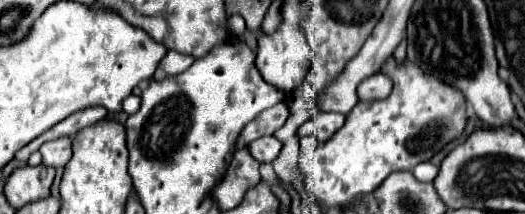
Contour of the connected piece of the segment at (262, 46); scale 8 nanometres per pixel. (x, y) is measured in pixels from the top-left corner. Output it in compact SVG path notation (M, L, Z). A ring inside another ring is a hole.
M281 24L273 34L259 38L255 64L261 72L261 76L271 86L275 86L279 92L283 92L287 96L289 92L299 88L301 82L305 80L311 56L313 56L313 52L309 52L309 44L305 44L305 34L301 32L301 28L291 26L291 24Z

